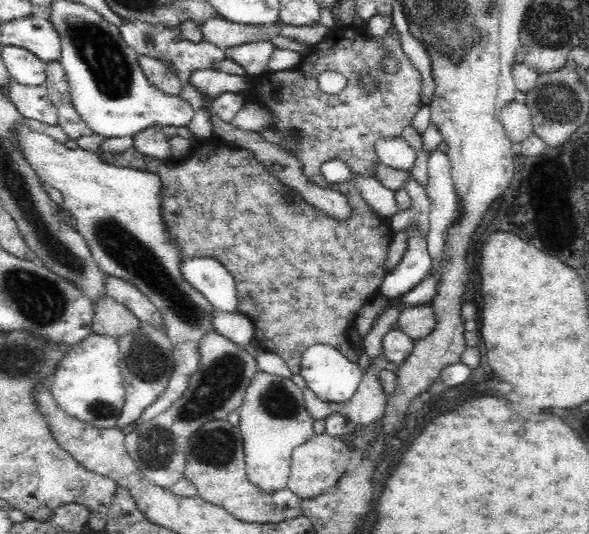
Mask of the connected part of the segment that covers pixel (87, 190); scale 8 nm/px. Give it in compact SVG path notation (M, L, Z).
M24 122L17 128L17 134L20 134L20 148L27 156L30 166L33 166L43 182L58 188L64 196L64 208L75 216L77 220L75 227L91 248L90 252L94 262L108 275L124 279L138 287L140 292L157 306L160 314L163 314L167 338L174 346L174 373L170 376L170 383L166 390L149 408L143 411L141 418L120 428L127 435L139 424L153 420L162 412L169 410L182 398L181 396L188 388L190 378L198 369L197 347L199 341L208 330L212 330L213 306L180 275L180 264L184 258L178 253L178 247L174 245L174 241L170 241L170 233L166 231L166 225L162 223L162 215L160 215L161 186L158 175L154 175L153 172L142 172L134 168L106 164L94 151L87 151L80 147L75 150L68 149L64 143L59 144L50 136L30 131Z

